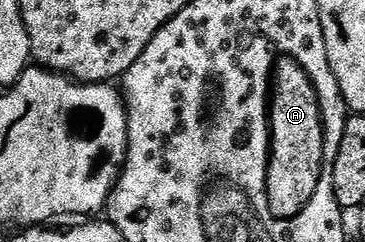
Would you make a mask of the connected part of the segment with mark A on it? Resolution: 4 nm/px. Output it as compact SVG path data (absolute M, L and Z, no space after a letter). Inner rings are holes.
M292 56L279 57L273 65L269 99L269 157L267 168L267 209L276 220L292 220L309 204L324 171L326 161L326 126L324 110L320 108L317 85L311 82L307 72Z

